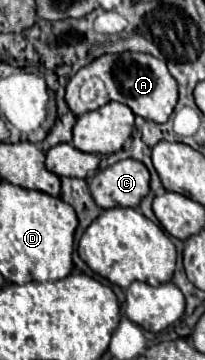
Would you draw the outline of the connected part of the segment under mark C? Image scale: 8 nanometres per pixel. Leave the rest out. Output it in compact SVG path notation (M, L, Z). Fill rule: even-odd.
M123 159L97 171L89 181L89 189L101 209L113 209L119 205L139 207L141 199L149 193L149 179L149 171L141 161Z

